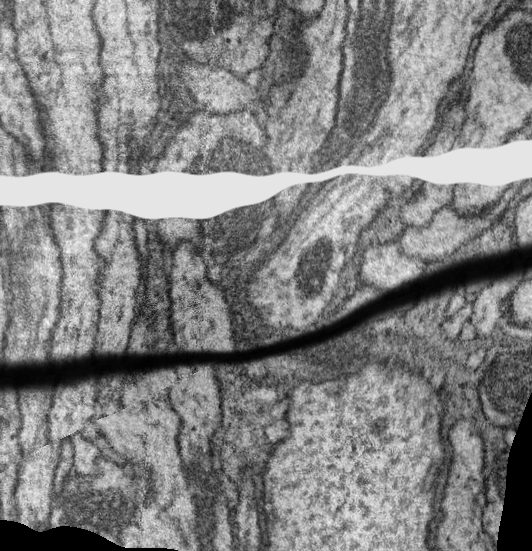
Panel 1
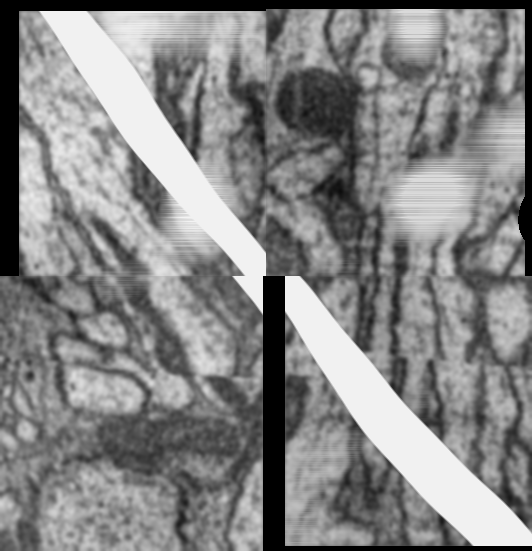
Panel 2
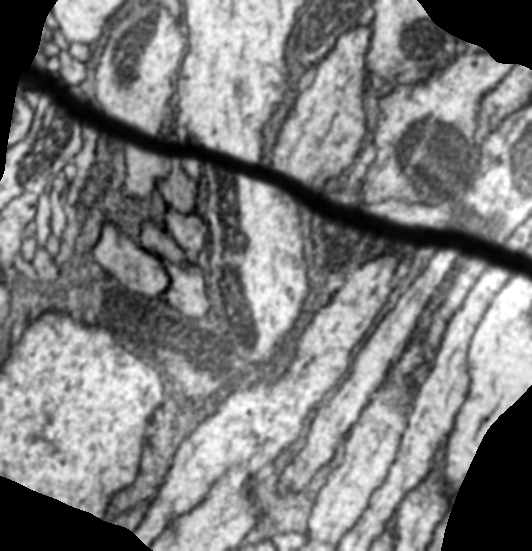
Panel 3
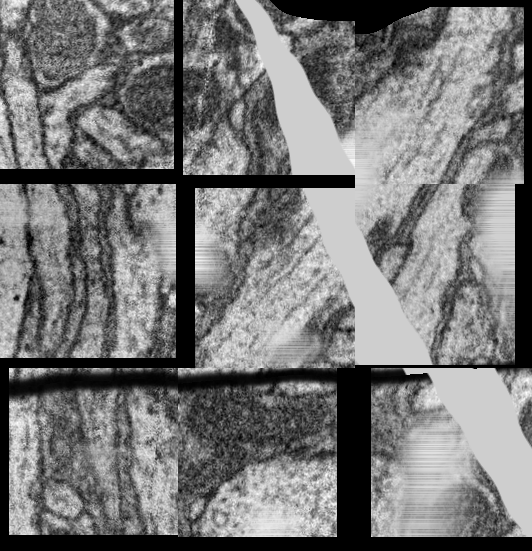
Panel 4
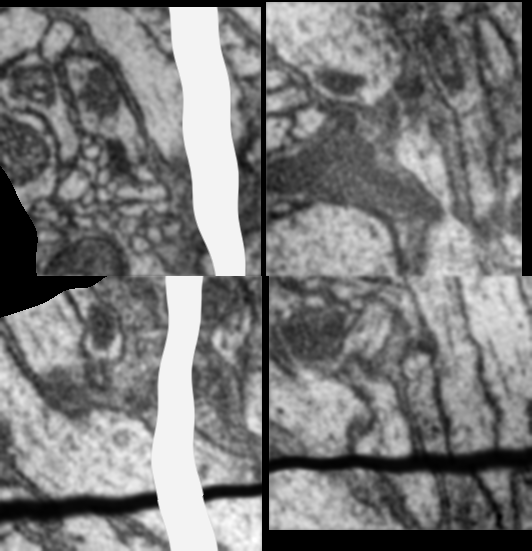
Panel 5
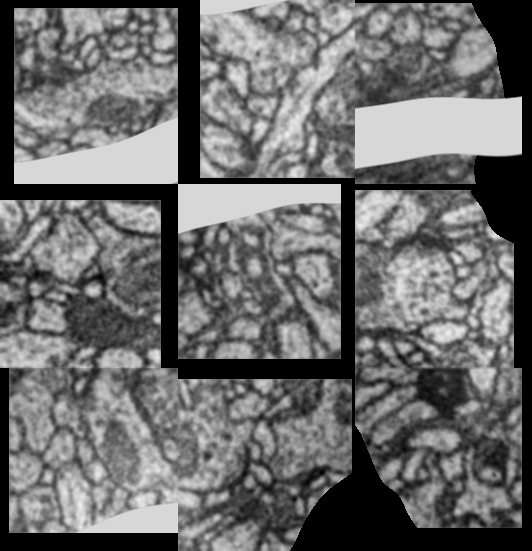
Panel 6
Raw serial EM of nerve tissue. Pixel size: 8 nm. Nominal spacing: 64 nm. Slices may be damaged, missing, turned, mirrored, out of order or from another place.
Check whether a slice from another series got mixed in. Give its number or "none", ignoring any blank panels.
6

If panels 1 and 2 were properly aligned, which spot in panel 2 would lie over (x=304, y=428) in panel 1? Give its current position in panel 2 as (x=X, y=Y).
(x=151, y=517)

